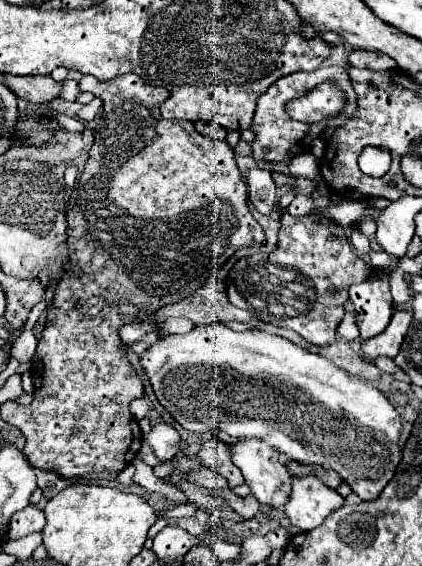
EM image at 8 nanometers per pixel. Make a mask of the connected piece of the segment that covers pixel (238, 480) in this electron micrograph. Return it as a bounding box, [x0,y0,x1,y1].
[196,439,244,487]

